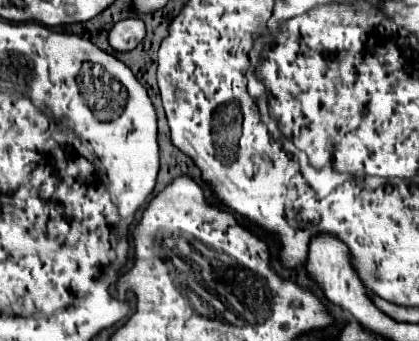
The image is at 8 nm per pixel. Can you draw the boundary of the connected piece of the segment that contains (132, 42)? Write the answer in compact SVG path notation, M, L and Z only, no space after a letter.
M141 19L119 21L107 35L109 45L119 53L133 51L143 41L143 37L145 37L145 23Z

